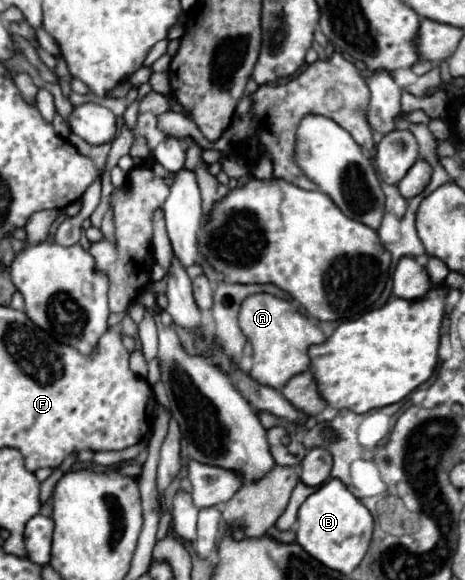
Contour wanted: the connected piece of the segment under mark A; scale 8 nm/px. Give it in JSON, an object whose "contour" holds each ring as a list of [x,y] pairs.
{"contour":[[[254,294],[242,302],[240,308],[240,328],[250,340],[254,348],[254,366],[250,376],[274,390],[282,390],[282,386],[294,378],[294,374],[302,374],[302,370],[310,370],[308,348],[326,342],[326,334],[306,316],[302,316],[290,302],[270,296],[270,294]]]}

